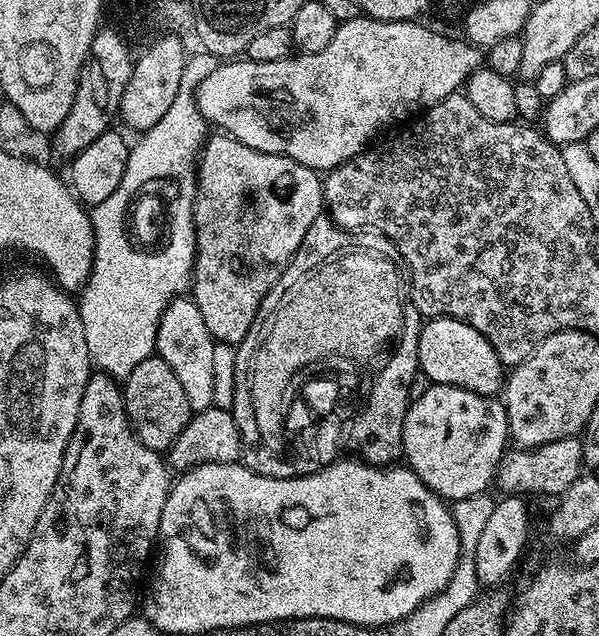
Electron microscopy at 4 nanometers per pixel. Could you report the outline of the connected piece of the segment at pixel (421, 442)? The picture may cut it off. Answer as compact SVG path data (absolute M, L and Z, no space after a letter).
M434 383L429 385L424 391L419 392L419 394L409 402L406 421L402 425L402 445L404 446L403 458L406 460L407 466L411 467L412 472L431 489L433 496L439 497L445 501L455 501L458 499L465 499L466 497L485 494L485 492L489 490L488 486L490 488L493 486L496 478L496 471L500 467L500 459L504 456L509 443L508 418L506 417L506 409L504 408L503 402L501 402L499 398L491 395L479 395L470 389L462 389L454 385Z

